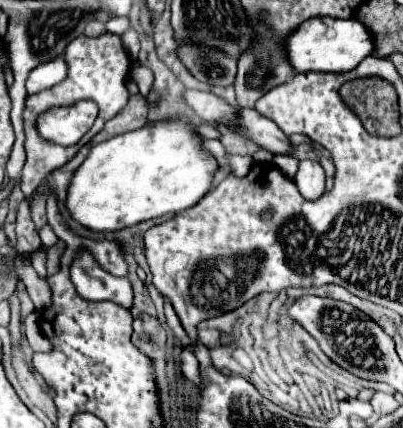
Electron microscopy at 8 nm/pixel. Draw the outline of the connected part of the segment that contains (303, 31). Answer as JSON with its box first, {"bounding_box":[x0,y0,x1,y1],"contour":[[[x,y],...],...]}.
{"bounding_box":[283,18,373,72],"contour":[[[309,18],[289,32],[283,48],[295,72],[347,72],[353,70],[365,56],[373,54],[373,38],[355,18]]]}

